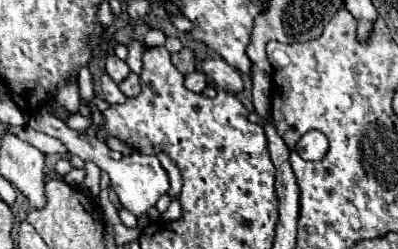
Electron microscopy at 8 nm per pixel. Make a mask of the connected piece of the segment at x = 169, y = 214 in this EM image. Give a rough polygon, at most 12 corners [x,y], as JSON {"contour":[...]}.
{"contour":[[172,199],[162,214],[163,221],[176,221],[182,217],[178,199]]}

